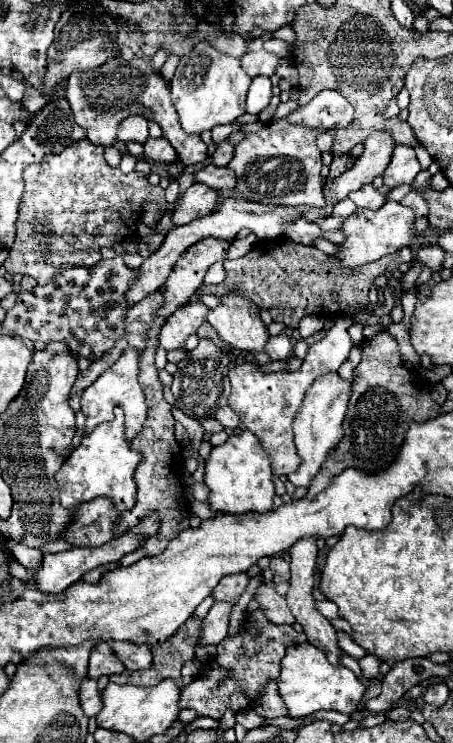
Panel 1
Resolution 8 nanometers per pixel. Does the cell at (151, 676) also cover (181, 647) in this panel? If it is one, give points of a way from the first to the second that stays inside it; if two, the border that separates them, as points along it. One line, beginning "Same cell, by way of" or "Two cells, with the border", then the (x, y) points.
Same cell, by way of (172, 664)

